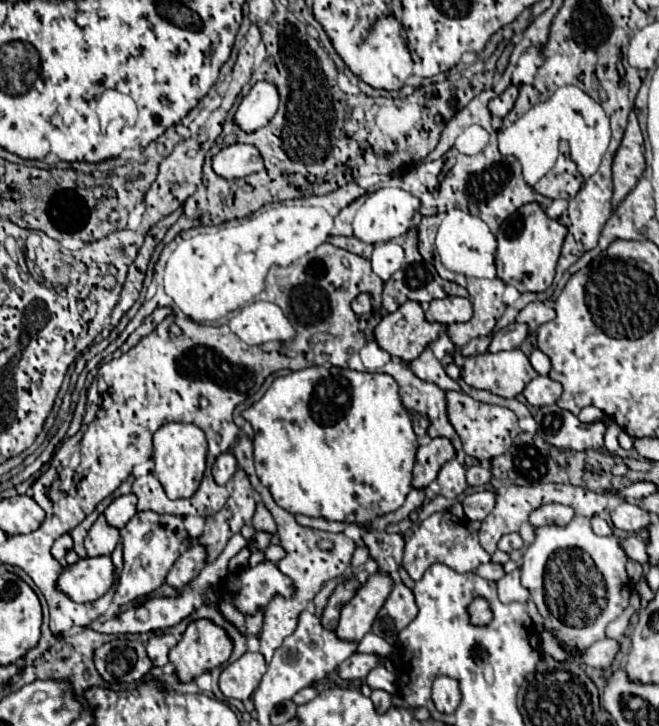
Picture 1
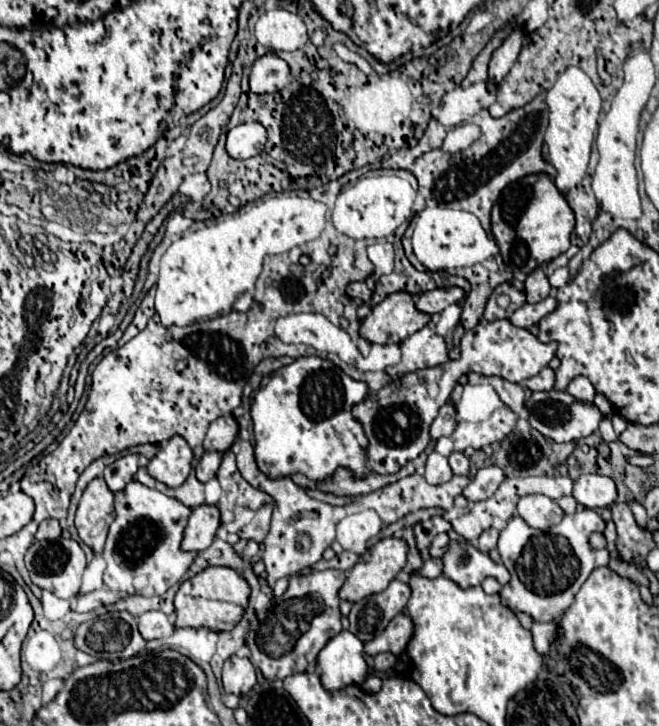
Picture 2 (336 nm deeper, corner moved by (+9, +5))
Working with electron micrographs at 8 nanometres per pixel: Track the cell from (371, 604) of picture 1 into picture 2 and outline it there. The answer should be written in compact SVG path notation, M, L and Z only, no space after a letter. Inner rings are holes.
M381 539L371 549L367 549L357 565L349 571L343 587L339 589L339 599L357 603L377 591L385 591L391 579L403 569L407 561L407 545L403 539Z

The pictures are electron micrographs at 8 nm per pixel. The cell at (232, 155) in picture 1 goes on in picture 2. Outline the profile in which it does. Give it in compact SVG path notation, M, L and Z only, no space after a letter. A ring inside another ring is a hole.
M241 123L227 133L227 153L233 159L251 159L263 151L265 141L267 133L261 123Z

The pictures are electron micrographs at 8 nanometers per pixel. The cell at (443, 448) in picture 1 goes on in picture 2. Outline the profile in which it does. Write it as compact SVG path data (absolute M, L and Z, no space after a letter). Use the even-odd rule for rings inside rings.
M447 403L447 405L443 405L439 409L439 415L433 421L433 425L431 425L431 431L429 431L431 441L437 441L439 437L449 437L453 433L455 425L457 425L457 421L455 421L455 409L453 409L453 405Z

